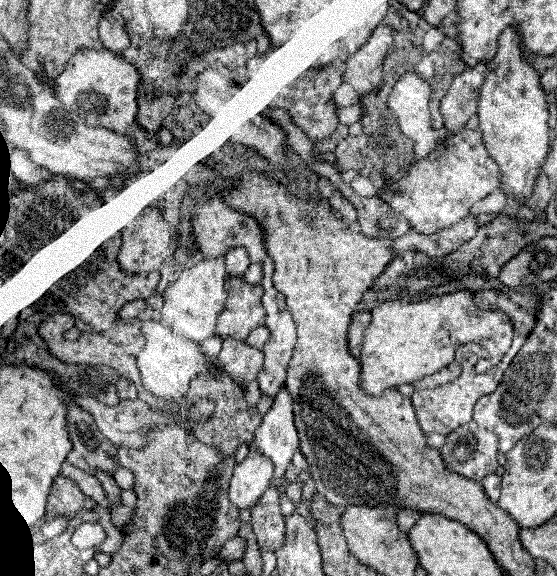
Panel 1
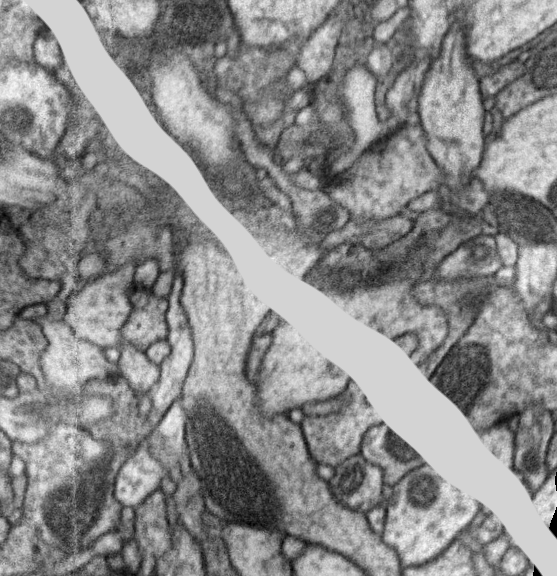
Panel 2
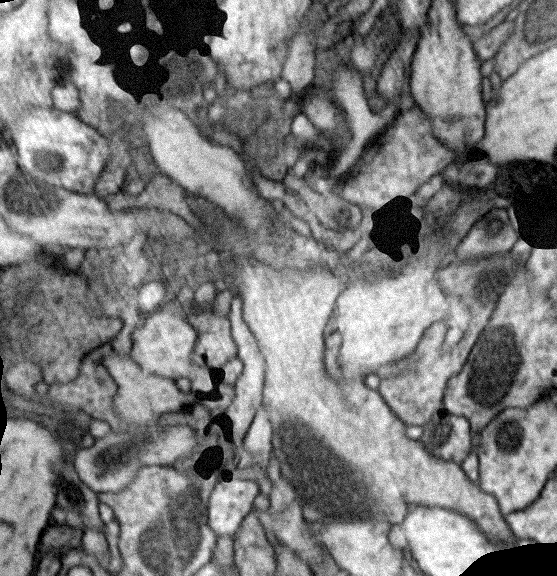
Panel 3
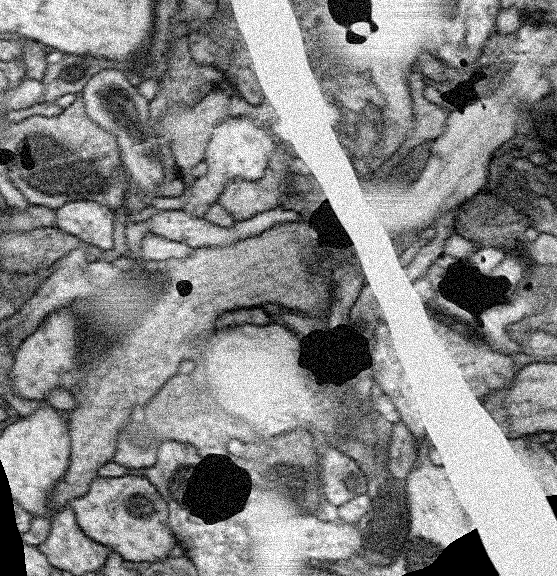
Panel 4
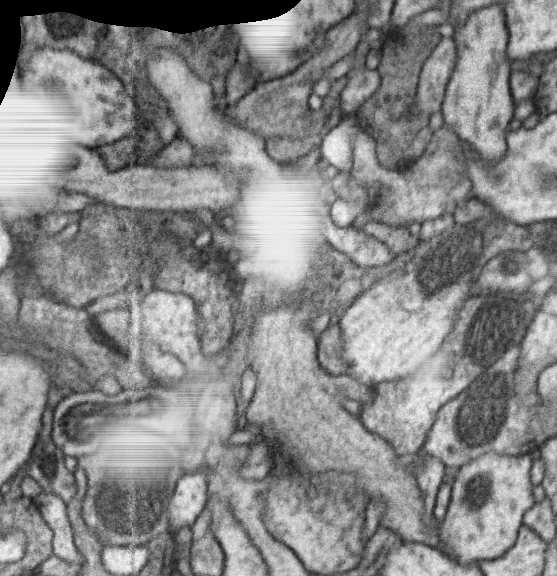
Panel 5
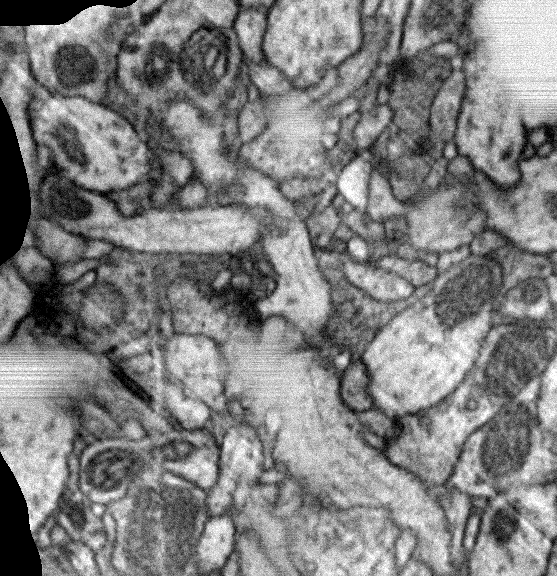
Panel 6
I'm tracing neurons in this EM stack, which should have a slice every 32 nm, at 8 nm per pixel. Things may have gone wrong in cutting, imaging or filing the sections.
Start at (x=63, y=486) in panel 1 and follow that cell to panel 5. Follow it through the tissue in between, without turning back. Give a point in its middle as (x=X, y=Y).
(x=30, y=489)

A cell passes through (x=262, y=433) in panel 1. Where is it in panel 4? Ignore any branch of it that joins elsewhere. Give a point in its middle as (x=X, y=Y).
(x=154, y=248)

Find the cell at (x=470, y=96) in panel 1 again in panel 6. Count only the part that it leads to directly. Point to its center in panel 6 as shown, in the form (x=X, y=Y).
(x=447, y=101)

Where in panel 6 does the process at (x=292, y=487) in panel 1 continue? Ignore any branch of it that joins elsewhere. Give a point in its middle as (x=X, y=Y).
(x=293, y=491)

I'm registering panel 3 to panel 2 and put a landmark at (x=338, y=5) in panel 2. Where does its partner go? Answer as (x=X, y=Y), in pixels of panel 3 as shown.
(x=310, y=11)

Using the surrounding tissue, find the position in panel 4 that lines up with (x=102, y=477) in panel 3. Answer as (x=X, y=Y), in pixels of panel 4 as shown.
(x=99, y=96)

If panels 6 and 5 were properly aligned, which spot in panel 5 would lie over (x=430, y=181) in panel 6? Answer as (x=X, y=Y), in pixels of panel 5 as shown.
(x=415, y=148)

